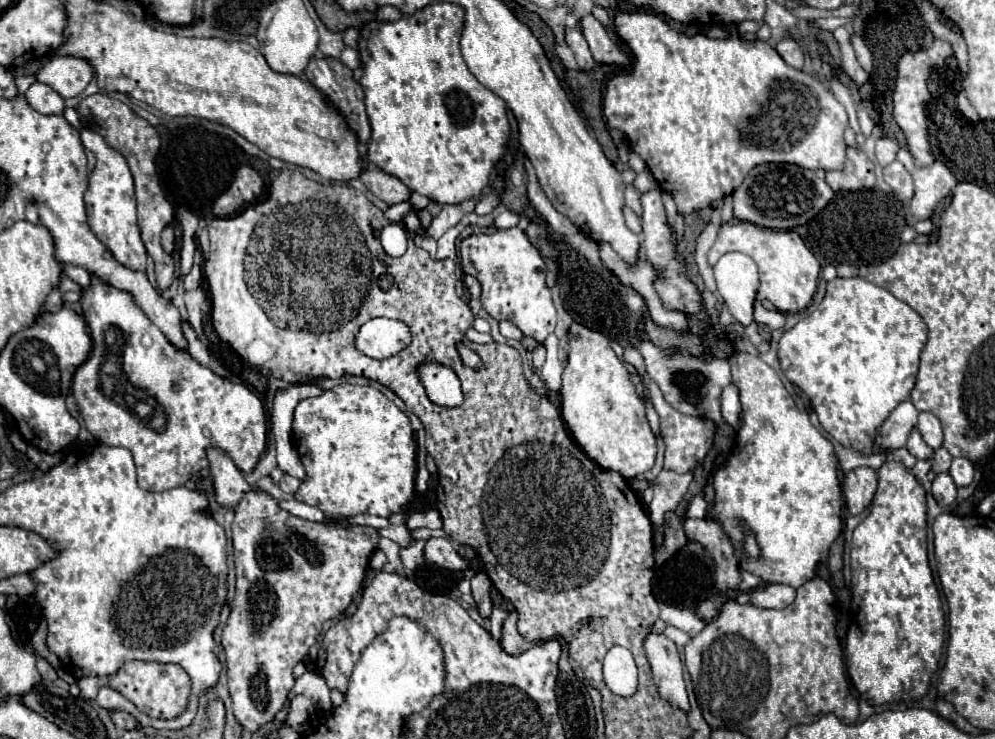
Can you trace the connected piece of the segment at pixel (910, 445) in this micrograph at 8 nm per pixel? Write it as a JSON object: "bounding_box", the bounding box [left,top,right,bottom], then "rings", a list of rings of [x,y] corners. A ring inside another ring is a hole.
{"bounding_box":[907,429,933,459],"rings":[[[917,429],[911,431],[909,441],[907,441],[907,449],[909,449],[917,459],[931,459],[931,457],[933,457],[933,449],[921,439],[921,435],[919,435]]]}

